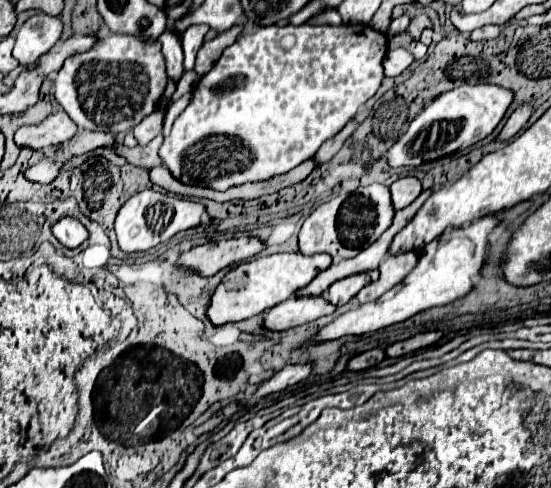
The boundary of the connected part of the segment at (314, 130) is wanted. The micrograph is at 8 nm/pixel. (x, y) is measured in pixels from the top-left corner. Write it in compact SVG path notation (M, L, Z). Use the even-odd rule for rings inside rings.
M271 25L241 35L197 83L191 105L175 119L169 137L165 137L159 147L161 165L185 185L211 187L215 191L283 175L313 157L319 147L337 135L355 117L359 107L377 93L383 81L385 53L387 37L369 25ZM205 137L233 137L233 141L241 141L241 145L249 149L249 165L245 165L245 169L233 169L233 173L217 173L213 161L193 161L193 145L205 141Z

